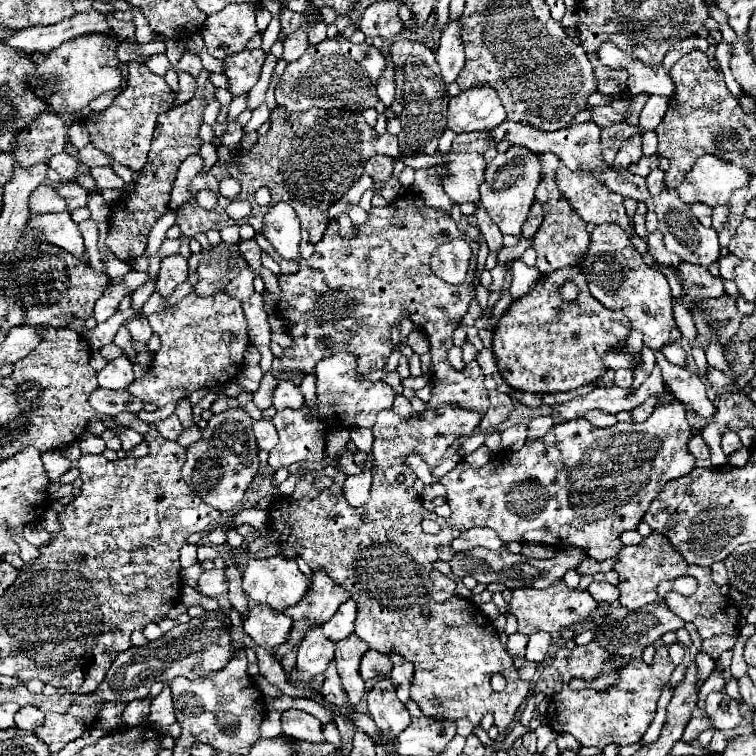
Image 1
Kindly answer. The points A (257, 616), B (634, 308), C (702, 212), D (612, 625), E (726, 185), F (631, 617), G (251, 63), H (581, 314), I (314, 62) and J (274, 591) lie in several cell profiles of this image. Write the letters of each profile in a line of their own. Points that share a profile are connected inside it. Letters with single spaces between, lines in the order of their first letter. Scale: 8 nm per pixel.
A
B
C
D F
E
G
H
I
J

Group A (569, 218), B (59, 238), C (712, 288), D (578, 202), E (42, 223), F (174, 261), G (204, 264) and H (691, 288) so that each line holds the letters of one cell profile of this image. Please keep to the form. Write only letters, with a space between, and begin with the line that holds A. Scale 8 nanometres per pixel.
A
B E
C H
D
F
G

